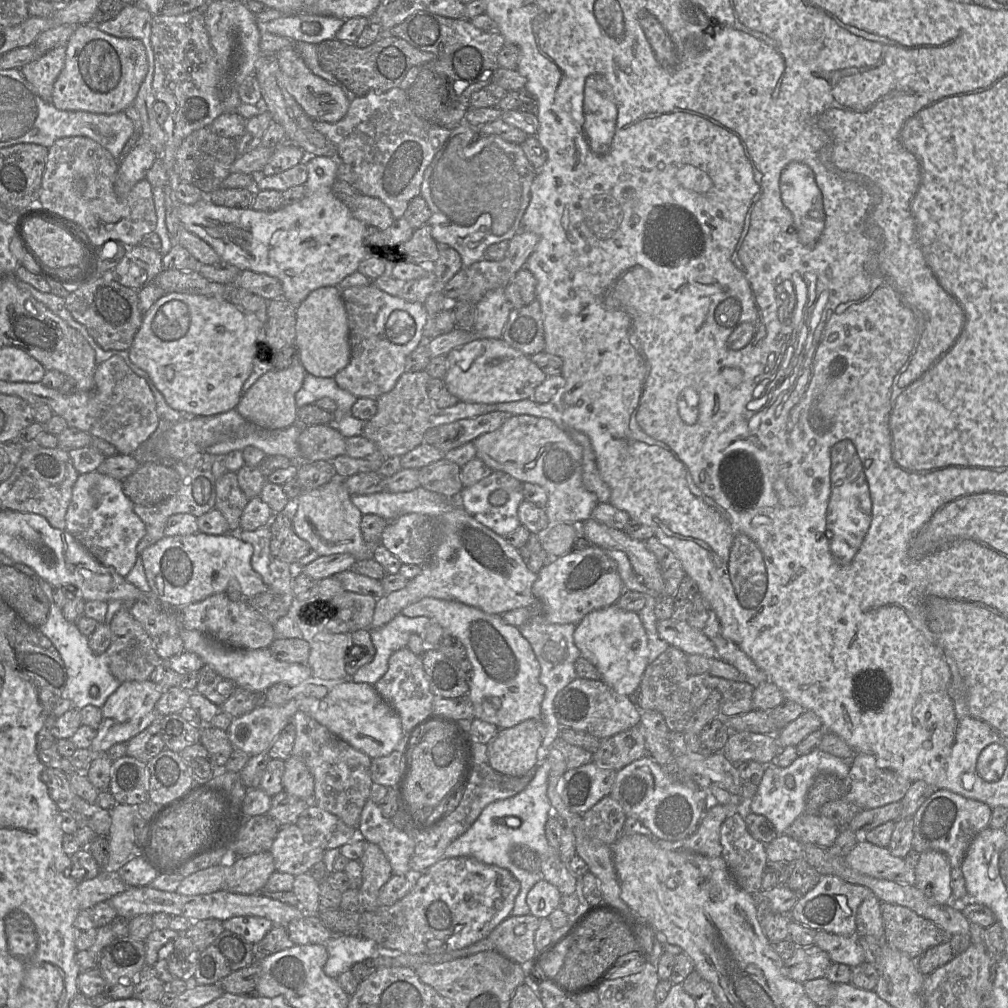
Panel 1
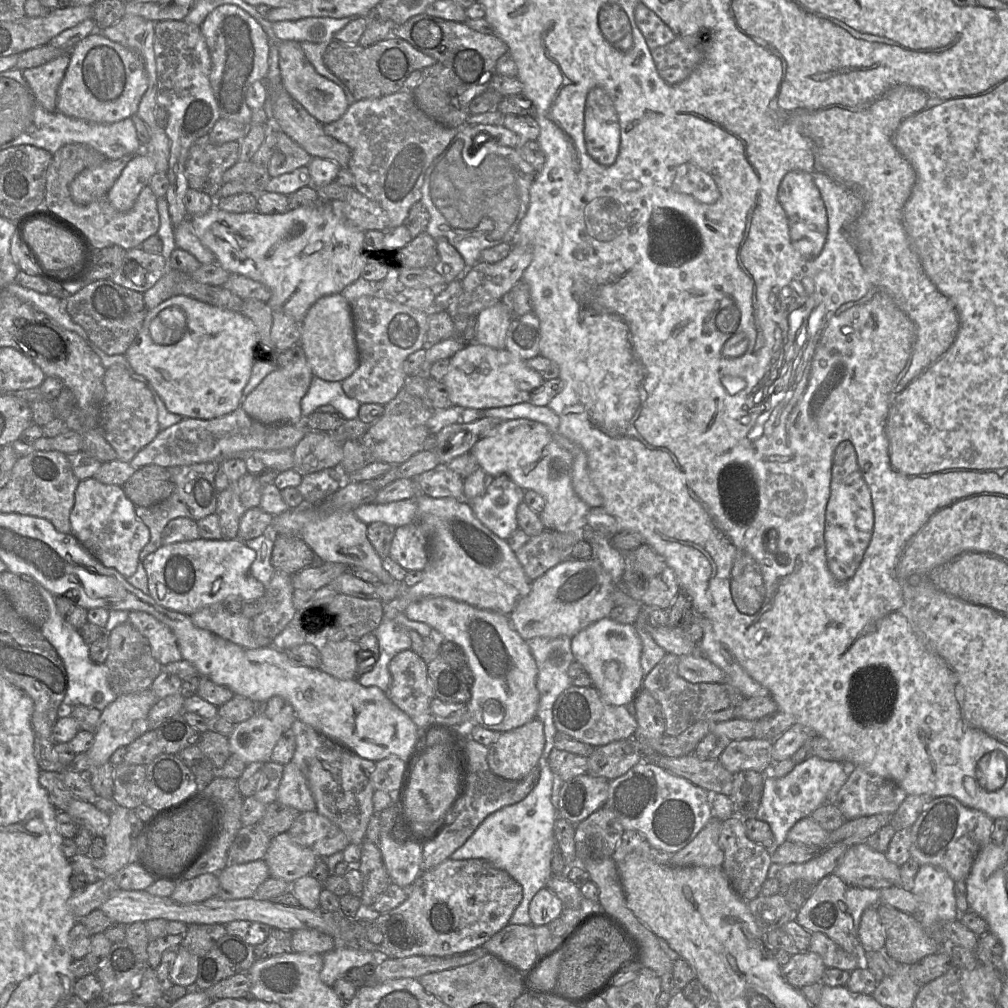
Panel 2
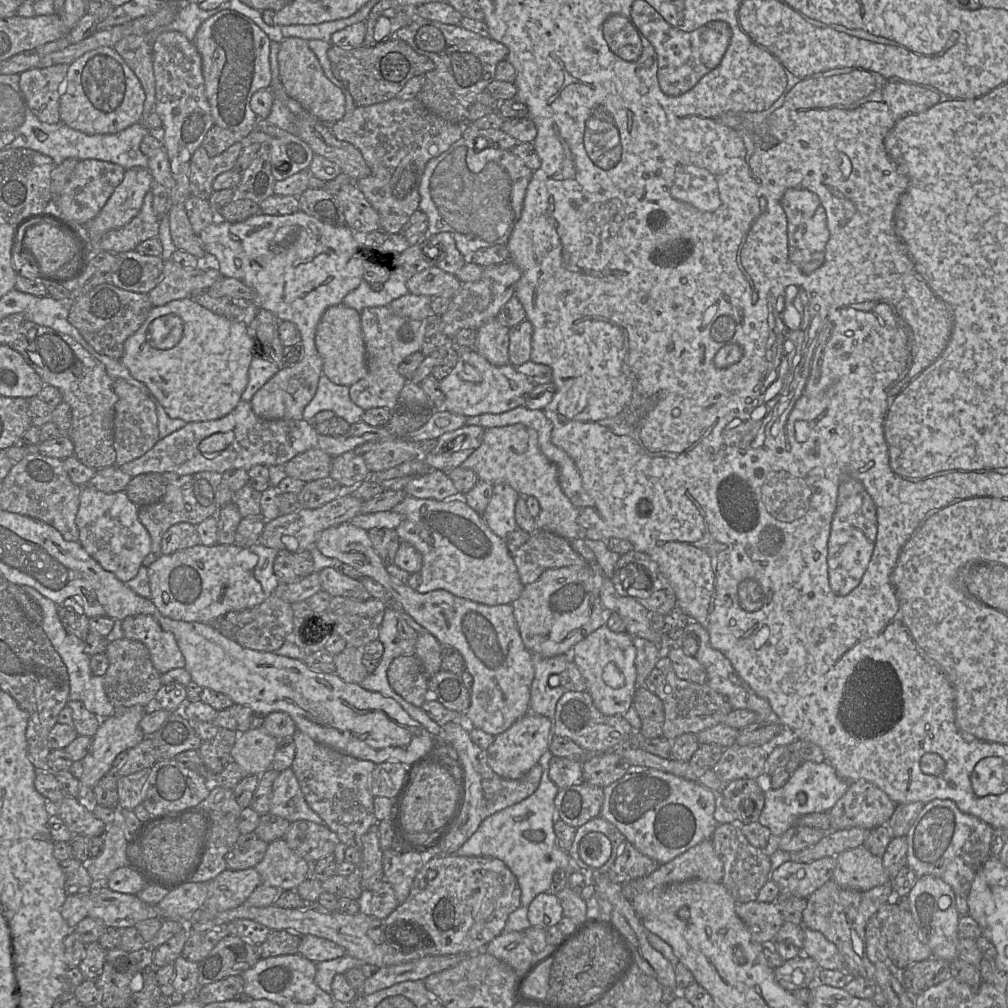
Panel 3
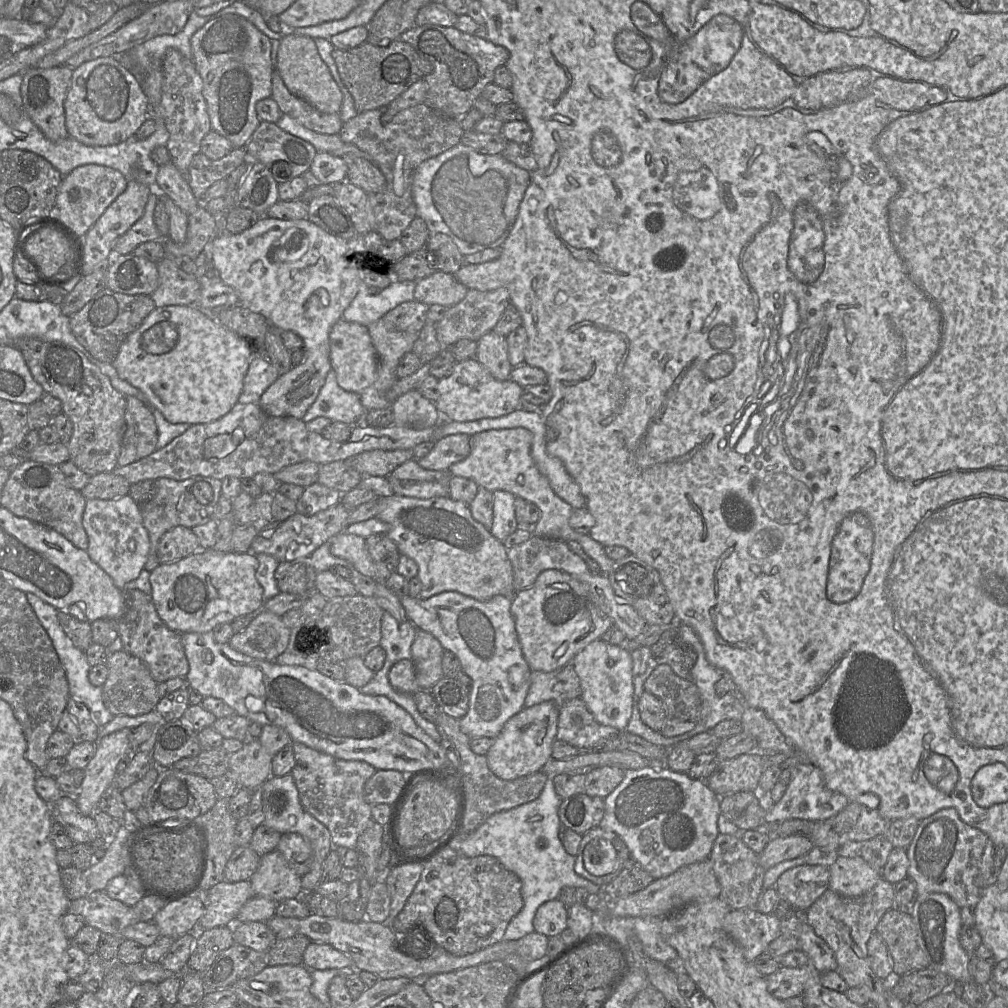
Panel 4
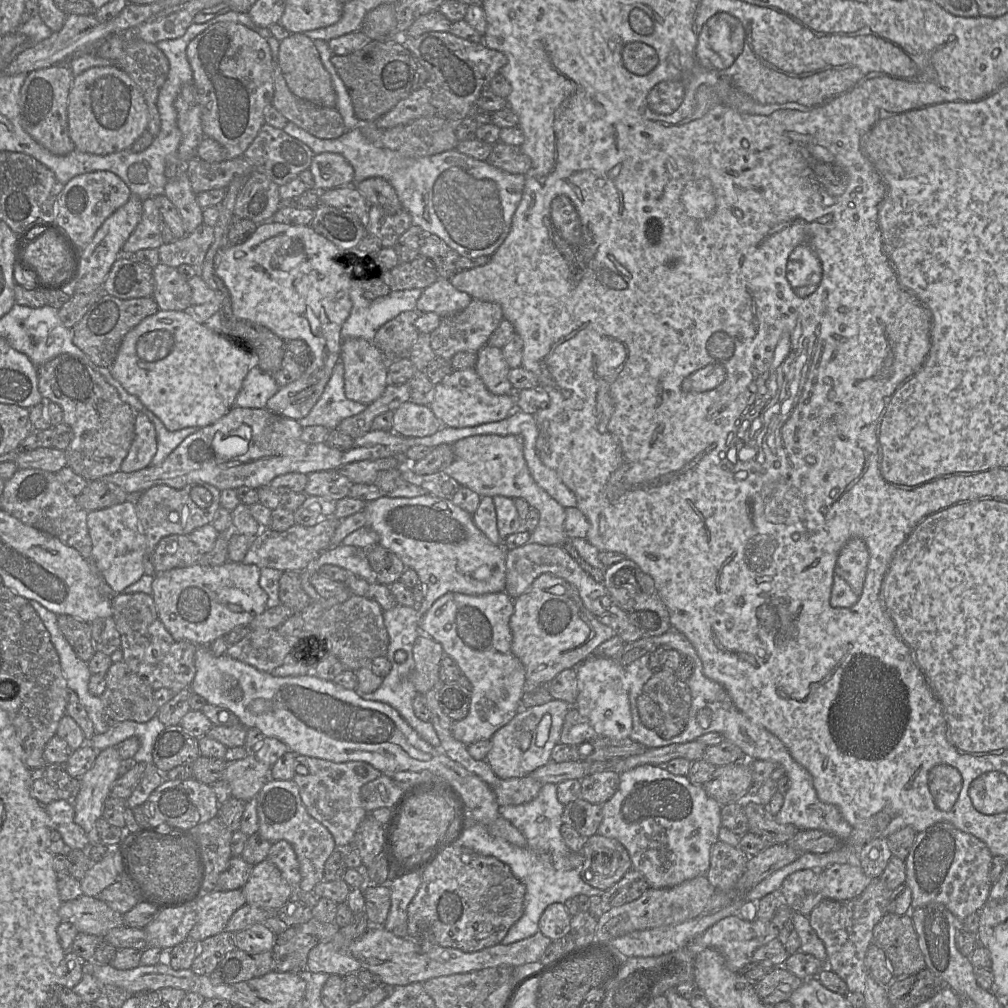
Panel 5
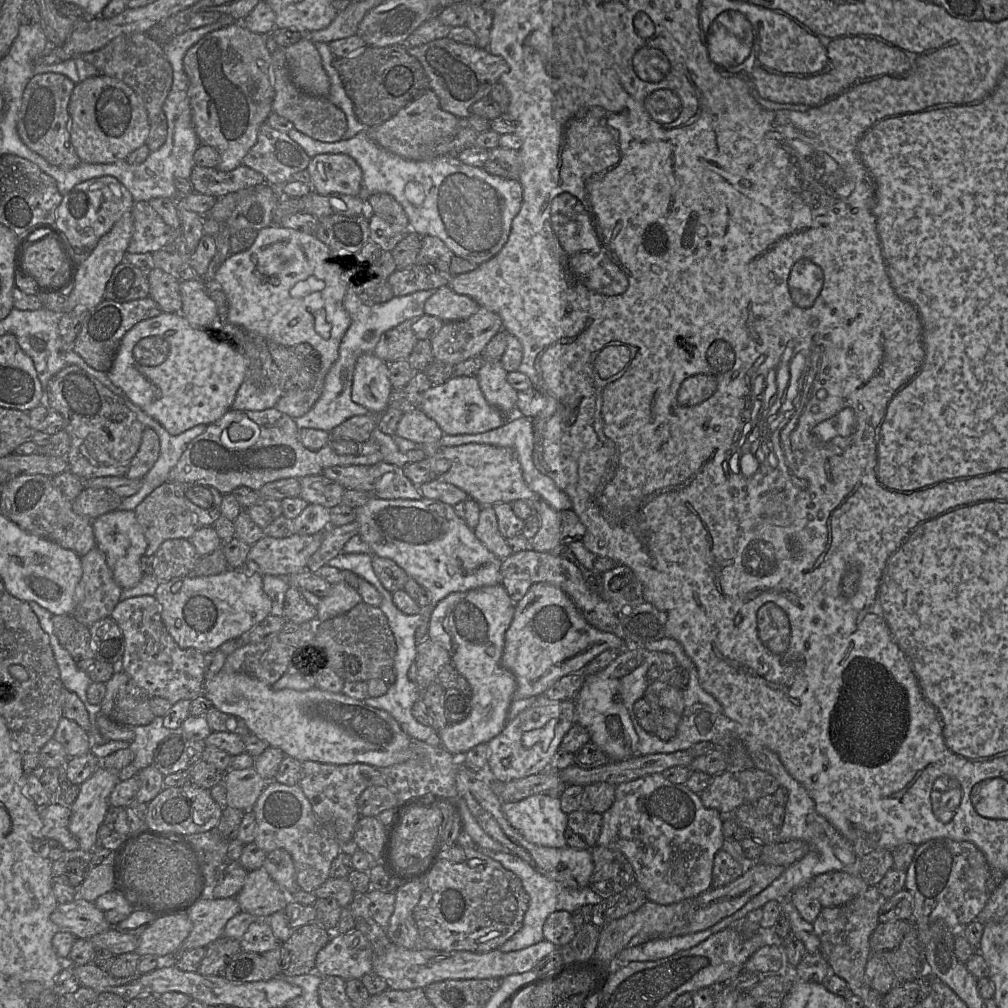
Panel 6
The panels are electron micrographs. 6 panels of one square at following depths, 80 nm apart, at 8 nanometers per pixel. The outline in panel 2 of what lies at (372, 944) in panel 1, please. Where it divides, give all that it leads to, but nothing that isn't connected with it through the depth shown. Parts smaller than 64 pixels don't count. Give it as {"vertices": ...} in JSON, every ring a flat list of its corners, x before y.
{"vertices":[[343,945,323,955,323,968,320,972,321,981,333,987,335,981,347,975,354,967,362,967,368,963,377,963,384,957,380,952,360,951]]}

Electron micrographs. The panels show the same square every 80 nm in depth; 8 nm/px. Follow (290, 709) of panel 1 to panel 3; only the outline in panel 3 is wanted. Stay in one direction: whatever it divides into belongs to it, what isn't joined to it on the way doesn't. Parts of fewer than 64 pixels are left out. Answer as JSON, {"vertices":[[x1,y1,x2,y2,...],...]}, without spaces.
{"vertices":[[250,728,238,734,230,748,230,759,236,762,246,775,260,776,272,768,278,740,264,728]]}

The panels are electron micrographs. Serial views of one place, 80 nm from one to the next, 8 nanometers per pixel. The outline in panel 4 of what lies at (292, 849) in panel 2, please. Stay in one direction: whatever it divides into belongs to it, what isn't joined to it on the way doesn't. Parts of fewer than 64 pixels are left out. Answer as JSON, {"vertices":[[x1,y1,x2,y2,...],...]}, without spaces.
{"vertices":[[274,850,262,856,259,866,249,879,254,896,267,898,280,903,287,899,297,898,302,893,302,878,290,867,284,855]]}

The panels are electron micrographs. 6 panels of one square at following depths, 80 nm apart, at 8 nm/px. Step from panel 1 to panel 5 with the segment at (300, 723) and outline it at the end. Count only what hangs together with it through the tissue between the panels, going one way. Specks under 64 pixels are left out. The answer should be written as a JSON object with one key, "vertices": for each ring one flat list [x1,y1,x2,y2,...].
{"vertices":[[296,754,296,774,293,781,298,785,300,796,308,813,322,823,333,835,337,846,353,844,355,832,362,821,369,815,361,800,361,788,383,773,364,761,335,763,320,758]]}

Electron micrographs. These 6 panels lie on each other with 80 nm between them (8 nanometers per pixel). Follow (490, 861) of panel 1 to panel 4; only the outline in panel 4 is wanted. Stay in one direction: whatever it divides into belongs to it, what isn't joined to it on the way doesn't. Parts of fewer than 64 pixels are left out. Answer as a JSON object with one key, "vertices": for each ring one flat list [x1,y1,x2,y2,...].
{"vertices":[[548,777,538,798,515,808,494,813,475,831,459,836,450,846,469,857,494,856,521,879,524,905,509,922,504,941,518,940,535,931,533,919,537,909,544,902,557,899,563,888,581,887,589,894,601,892,601,886,576,873,576,855,569,854,559,838,561,821,558,812,562,800,556,792,553,778]]}

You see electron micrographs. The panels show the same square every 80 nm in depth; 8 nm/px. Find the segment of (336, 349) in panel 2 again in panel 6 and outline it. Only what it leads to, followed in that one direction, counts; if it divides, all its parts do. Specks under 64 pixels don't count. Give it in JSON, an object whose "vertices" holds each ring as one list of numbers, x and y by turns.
{"vertices":[[374,353,362,354,356,361,353,374,353,402,380,415,388,408,391,393,389,364]]}

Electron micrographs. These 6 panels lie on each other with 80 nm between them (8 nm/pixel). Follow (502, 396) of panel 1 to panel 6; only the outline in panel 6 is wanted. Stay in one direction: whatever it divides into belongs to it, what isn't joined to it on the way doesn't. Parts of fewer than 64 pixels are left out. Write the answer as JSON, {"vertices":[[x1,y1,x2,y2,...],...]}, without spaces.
{"vertices":[[453,376,442,385,433,386,427,393,418,408,429,418,433,419,447,435,479,434,502,426,506,417,485,399,477,377]]}

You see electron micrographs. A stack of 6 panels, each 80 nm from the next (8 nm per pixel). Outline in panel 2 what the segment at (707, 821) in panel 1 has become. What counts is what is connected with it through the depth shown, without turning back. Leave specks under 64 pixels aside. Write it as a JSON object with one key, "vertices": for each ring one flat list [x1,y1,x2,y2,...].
{"vertices":[[713,817,688,845,672,856,670,865,722,867,724,853,719,846,721,824,721,820]]}

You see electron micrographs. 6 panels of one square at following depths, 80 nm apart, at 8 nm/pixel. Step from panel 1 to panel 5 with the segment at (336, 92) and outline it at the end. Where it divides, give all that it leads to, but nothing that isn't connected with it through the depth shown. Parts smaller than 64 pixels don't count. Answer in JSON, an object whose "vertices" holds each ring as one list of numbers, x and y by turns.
{"vertices":[[303,33,290,34,280,43,278,66,295,96,322,107,335,108,336,93,330,75,322,65,314,40]]}

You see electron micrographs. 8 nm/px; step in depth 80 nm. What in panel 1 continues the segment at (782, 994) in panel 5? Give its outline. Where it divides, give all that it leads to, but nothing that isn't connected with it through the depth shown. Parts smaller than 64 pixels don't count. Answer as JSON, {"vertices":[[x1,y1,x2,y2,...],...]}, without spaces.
{"vertices":[[811,945,796,947,792,957,785,962,785,968,792,980,804,984,825,977,831,964,832,961,825,951,816,945]]}

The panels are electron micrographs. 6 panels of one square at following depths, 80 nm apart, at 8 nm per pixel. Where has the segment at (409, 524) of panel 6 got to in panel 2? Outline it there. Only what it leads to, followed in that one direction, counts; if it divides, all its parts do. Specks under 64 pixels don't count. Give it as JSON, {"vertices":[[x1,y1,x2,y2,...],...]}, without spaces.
{"vertices":[[418,494,416,501,416,523,428,540,428,562,422,570,423,576,418,583,407,587,403,582,399,595,393,600,383,603,383,619,392,619,400,613,405,613,407,606,414,601,435,596,452,598,479,609,505,615,511,614,517,604,530,593,533,581,525,574,507,541,498,537,478,519,474,515,469,501,464,498,433,498]]}

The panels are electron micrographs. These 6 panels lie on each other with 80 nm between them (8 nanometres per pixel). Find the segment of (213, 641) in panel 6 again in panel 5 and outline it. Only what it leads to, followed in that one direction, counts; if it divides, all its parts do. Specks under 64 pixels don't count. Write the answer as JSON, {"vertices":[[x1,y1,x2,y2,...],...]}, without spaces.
{"vertices":[[227,561,220,566,197,563,154,576,153,600,158,616,177,641,209,646,235,627,249,625,267,609,267,593,259,585,260,568,253,564]]}

